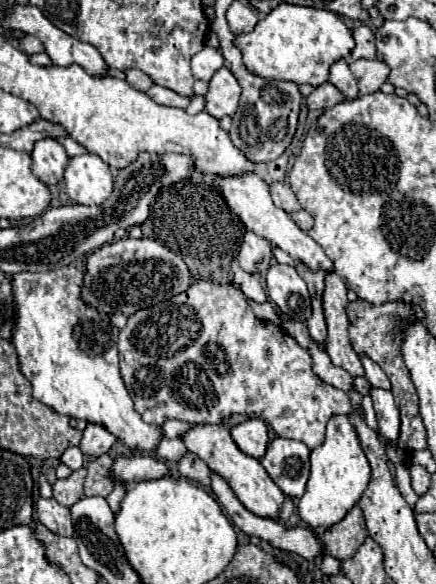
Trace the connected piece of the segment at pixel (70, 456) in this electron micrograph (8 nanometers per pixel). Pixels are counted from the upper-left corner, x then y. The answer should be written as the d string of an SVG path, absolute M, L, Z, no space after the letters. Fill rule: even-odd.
M77 446L67 448L67 450L63 452L63 456L61 456L61 462L65 462L71 470L77 470L77 468L83 466L83 454L81 454L81 450L79 450Z

